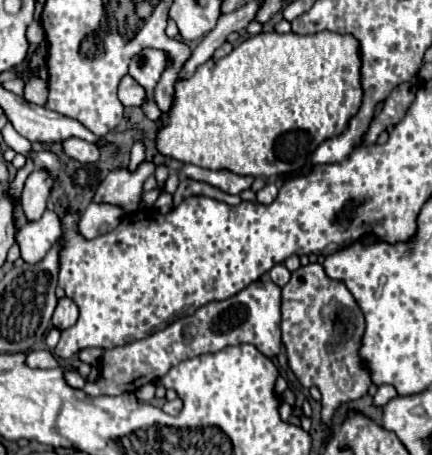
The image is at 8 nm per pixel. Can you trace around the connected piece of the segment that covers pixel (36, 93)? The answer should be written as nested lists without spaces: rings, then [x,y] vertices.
[[[33,76],[33,78],[25,84],[25,94],[23,94],[23,98],[25,98],[27,102],[45,106],[45,104],[47,104],[47,94],[49,94],[47,82],[41,80],[41,78],[35,78],[35,76]]]

